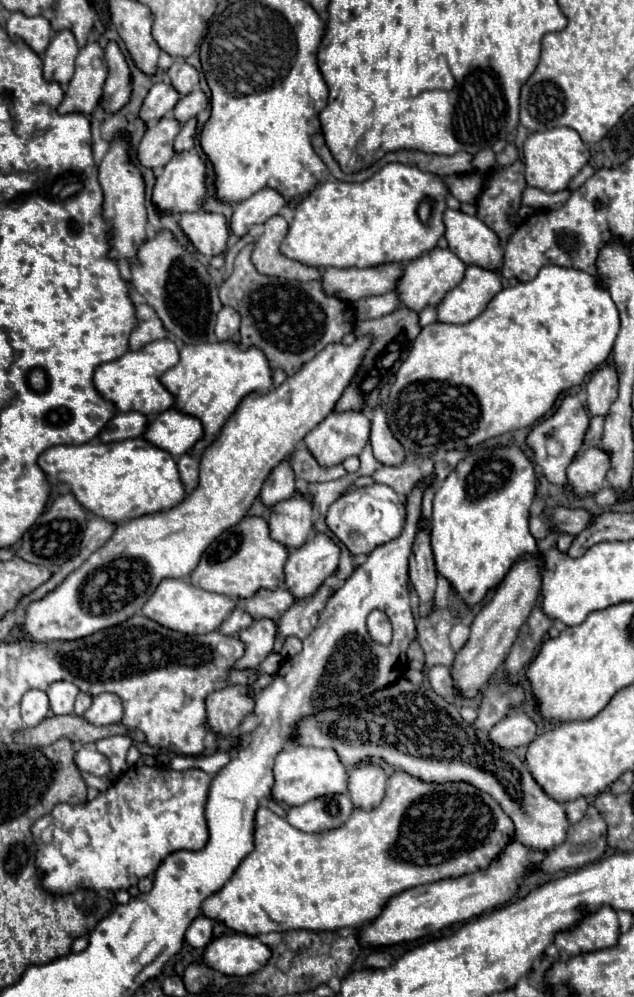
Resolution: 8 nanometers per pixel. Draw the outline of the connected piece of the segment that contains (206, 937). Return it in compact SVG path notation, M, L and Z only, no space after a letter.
M198 916L186 930L186 942L192 948L206 948L212 940L212 928L214 928L214 920L206 918L206 916Z

